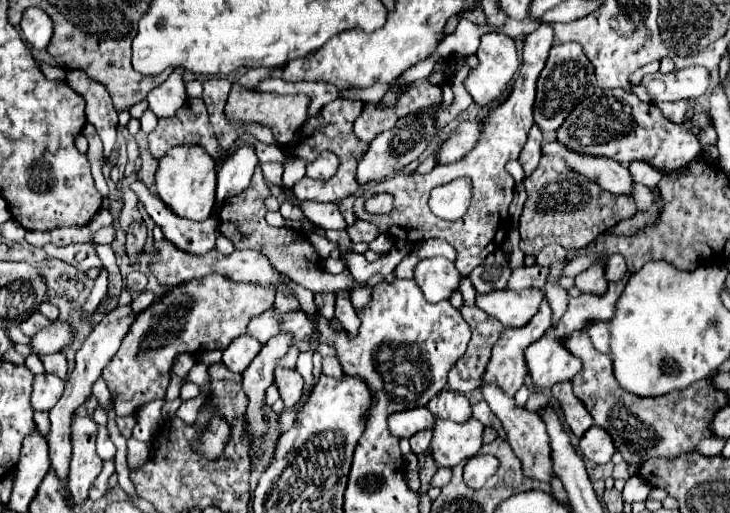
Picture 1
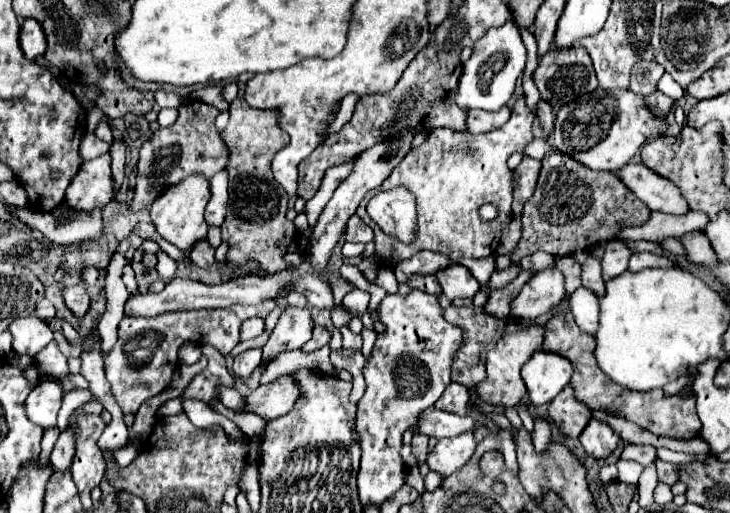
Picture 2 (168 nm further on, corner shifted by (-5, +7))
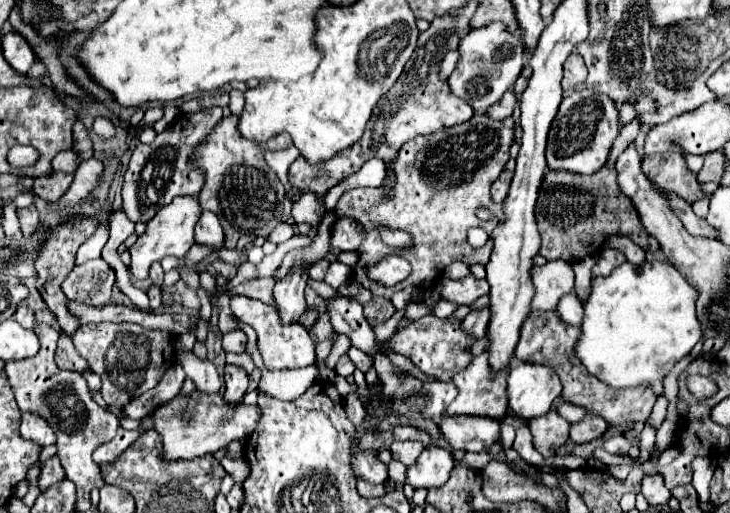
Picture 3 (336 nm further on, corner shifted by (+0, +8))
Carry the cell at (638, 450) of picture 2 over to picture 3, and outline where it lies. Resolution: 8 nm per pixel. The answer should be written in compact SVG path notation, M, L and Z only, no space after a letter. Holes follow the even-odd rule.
M617 435L617 437L613 437L613 439L609 439L609 441L605 443L605 449L607 449L609 453L627 457L627 451L631 449L631 443L629 443L627 439L623 439L623 435Z

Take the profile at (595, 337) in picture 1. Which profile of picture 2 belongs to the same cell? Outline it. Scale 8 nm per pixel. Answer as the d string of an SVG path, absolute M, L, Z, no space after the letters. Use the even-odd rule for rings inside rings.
M578 288L576 292L572 292L570 294L570 310L574 314L576 324L584 332L596 334L600 304L598 304L598 298L594 296L594 292L590 292L586 288Z

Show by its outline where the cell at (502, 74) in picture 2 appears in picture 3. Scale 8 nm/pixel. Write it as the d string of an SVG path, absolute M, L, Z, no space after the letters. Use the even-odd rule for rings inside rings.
M501 21L479 29L471 29L461 39L459 53L461 57L457 61L455 71L449 77L449 85L457 97L465 99L479 113L483 113L485 107L497 103L497 99L501 99L501 95L515 85L523 69L523 61L521 61L523 43L517 39L517 35L509 33Z

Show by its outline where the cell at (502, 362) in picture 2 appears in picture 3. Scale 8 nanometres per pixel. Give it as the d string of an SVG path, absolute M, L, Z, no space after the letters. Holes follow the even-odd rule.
M481 353L469 363L469 367L453 377L453 383L459 389L457 399L451 403L451 407L445 411L445 415L485 415L491 419L501 419L507 415L507 375L509 371L499 371L497 375L491 371L489 365L489 353Z

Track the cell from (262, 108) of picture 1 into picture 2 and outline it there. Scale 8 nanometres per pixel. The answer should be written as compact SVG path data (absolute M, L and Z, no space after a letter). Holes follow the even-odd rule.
M234 100L230 104L230 122L220 132L222 142L228 148L228 214L222 224L222 242L228 244L226 262L242 266L246 260L258 264L258 272L280 272L290 268L282 260L286 246L294 240L294 224L286 220L286 190L274 180L270 162L278 150L282 150L290 136L282 132L276 124L278 112L256 110L246 104L246 100Z

